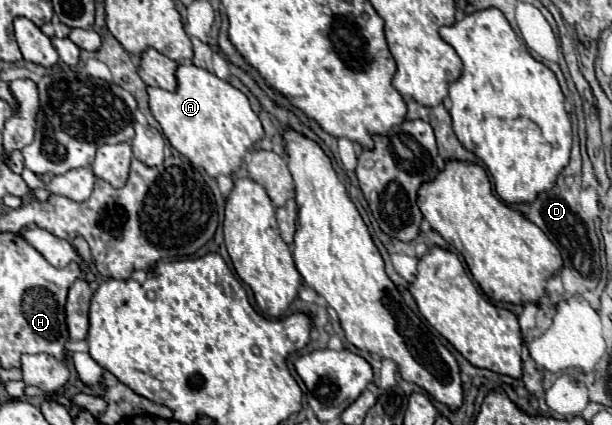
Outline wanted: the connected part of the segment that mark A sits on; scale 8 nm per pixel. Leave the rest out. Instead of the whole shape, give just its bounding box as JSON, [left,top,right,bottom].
[148,63,264,177]

